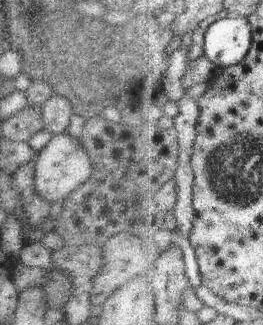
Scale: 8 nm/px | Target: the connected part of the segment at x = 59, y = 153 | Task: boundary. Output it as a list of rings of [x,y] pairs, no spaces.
[[[68,131],[56,134],[39,151],[34,177],[36,194],[40,194],[40,198],[44,198],[48,202],[56,202],[56,200],[63,202],[70,192],[74,192],[78,186],[90,178],[94,172],[93,168],[92,158],[90,158],[88,150],[82,148],[81,139],[74,138]]]

